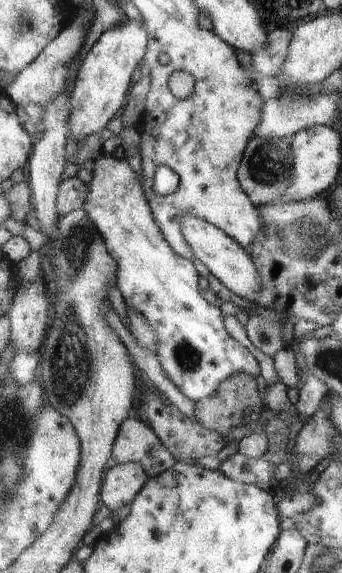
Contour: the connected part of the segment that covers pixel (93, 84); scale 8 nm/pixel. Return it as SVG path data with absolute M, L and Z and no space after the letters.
M136 20L105 32L82 62L71 98L71 131L76 142L88 142L90 136L101 134L126 106L139 70L149 52L147 28Z

